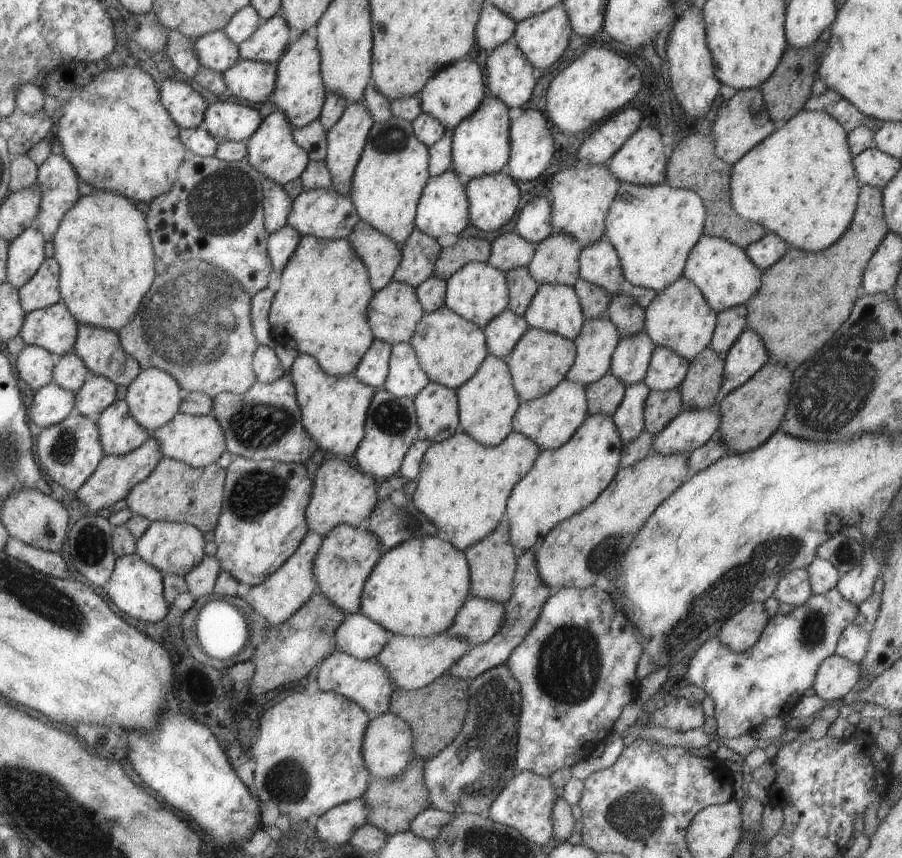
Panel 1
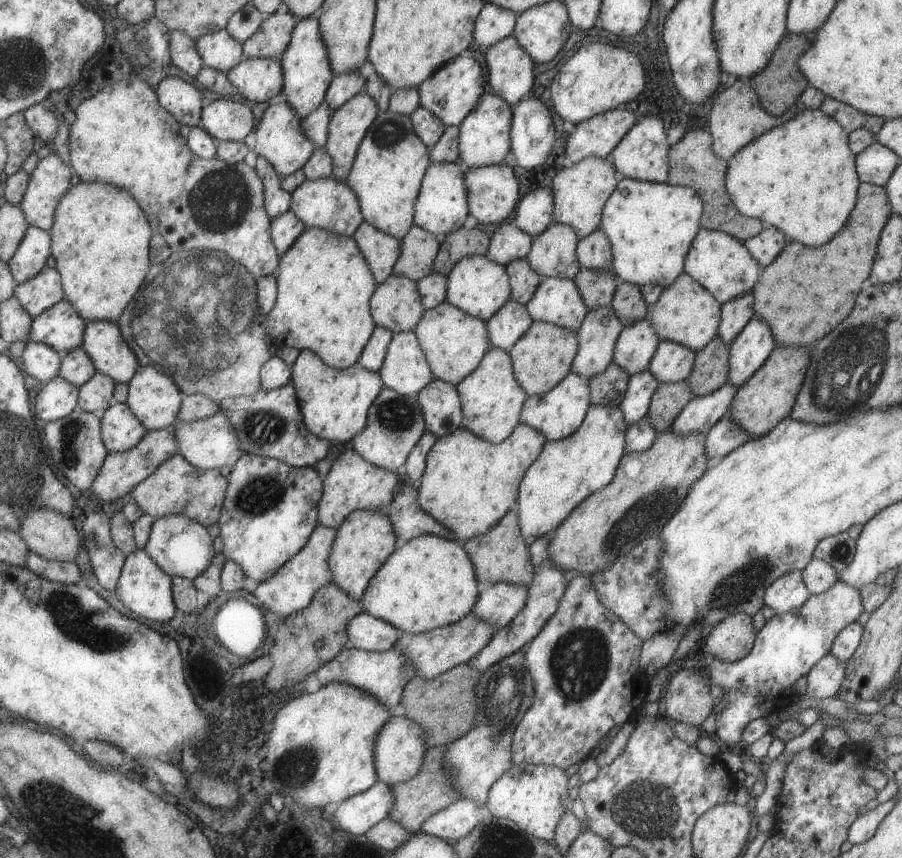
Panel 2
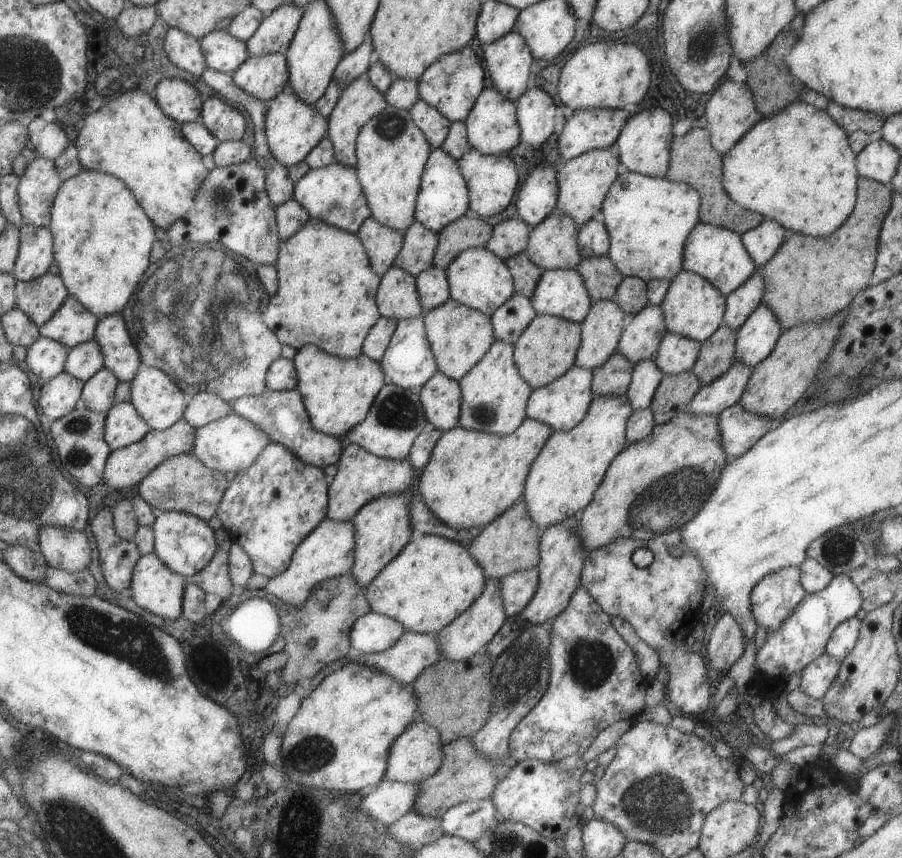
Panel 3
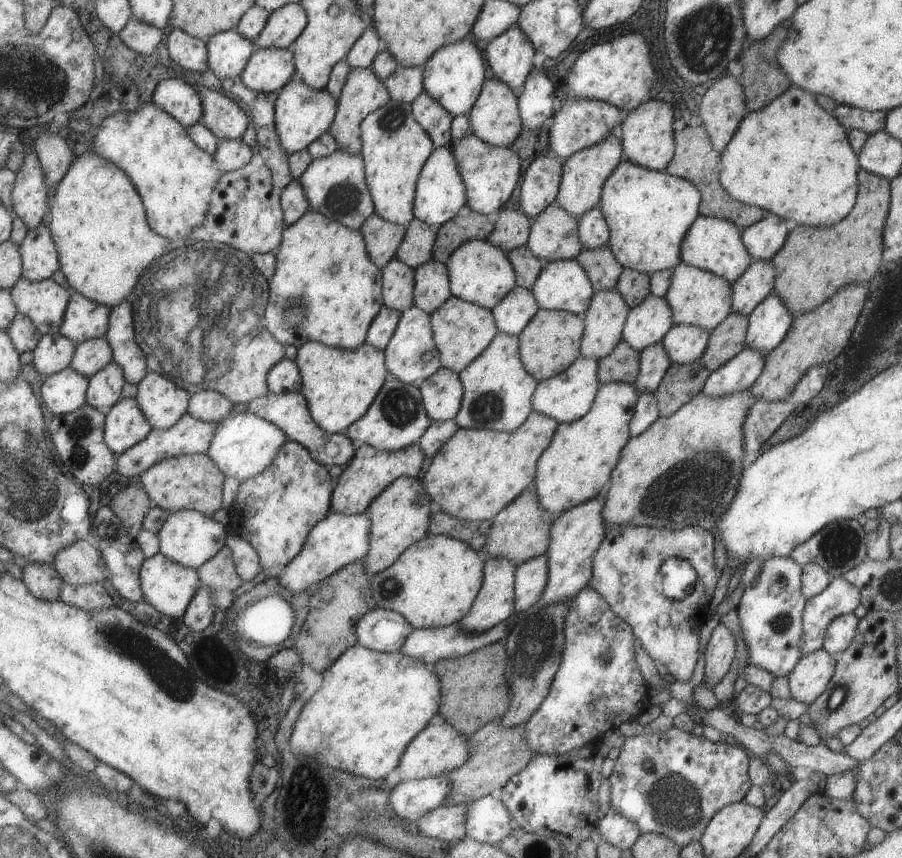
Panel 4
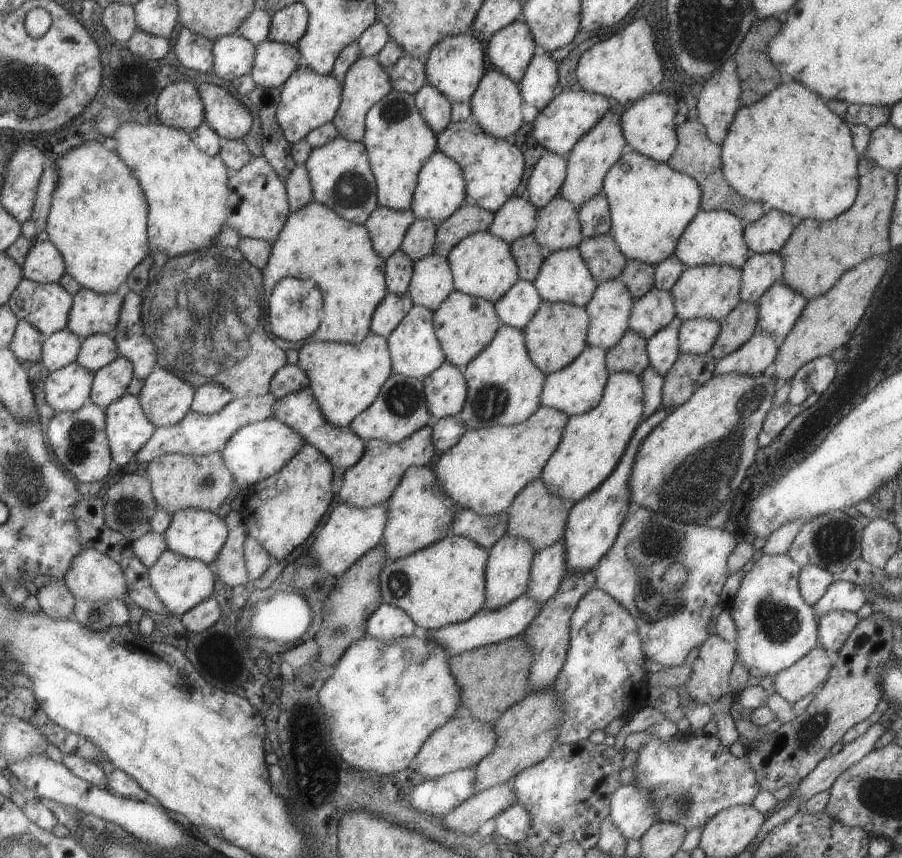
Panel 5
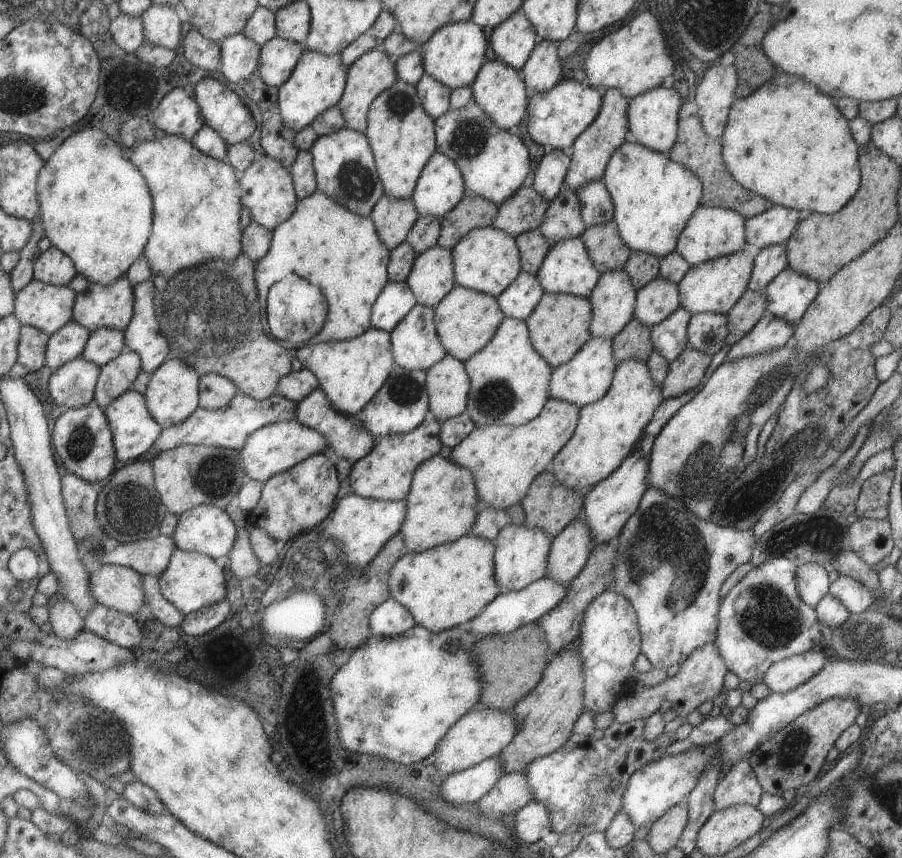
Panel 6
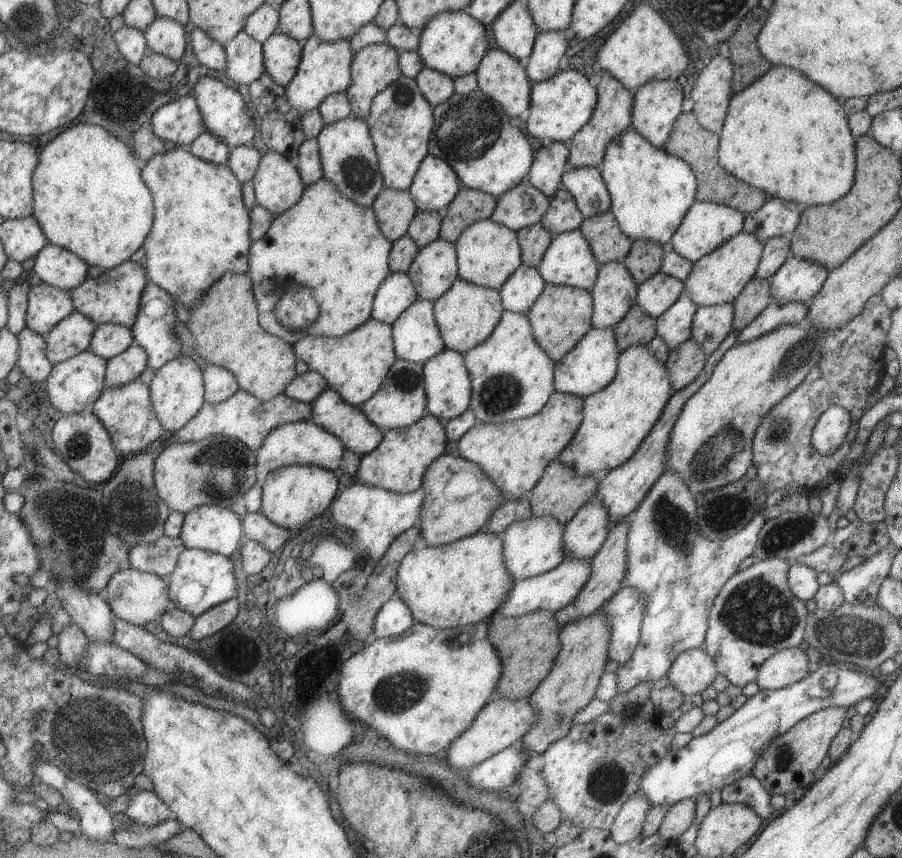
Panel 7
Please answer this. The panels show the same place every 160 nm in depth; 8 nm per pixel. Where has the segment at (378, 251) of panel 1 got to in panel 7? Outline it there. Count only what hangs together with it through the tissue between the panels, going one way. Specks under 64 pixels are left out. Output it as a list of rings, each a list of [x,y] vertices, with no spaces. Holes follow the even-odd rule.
[[[385,186],[381,187],[371,207],[380,231],[391,242],[406,234],[407,227],[417,212],[407,189],[395,190]]]

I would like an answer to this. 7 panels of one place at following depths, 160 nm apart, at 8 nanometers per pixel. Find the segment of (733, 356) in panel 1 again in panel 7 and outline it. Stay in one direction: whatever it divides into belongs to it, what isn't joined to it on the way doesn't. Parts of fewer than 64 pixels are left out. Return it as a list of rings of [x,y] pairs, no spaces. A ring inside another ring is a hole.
[[[790,254],[767,280],[772,300],[807,305],[821,288],[827,273],[822,264]]]

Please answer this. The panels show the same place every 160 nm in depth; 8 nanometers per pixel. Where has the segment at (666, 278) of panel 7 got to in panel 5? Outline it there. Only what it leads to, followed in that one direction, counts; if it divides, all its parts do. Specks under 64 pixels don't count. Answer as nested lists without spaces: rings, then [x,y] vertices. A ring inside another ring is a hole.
[[[651,287],[643,296],[633,301],[628,318],[628,328],[647,340],[654,332],[667,326],[676,315],[670,291]]]

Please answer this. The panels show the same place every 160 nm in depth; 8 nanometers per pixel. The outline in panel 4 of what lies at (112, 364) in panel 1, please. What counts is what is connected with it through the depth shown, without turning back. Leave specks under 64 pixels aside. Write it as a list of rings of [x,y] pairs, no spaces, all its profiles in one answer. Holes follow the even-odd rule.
[[[129,299],[110,309],[104,337],[111,347],[112,361],[121,367],[126,382],[136,385],[148,370],[145,355],[135,344],[134,318]]]

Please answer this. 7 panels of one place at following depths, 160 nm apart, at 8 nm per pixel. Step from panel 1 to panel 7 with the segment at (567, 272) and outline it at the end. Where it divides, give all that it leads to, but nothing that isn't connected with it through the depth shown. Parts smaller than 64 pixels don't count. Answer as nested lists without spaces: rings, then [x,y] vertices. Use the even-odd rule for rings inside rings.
[[[558,190],[549,198],[547,210],[540,223],[554,237],[562,232],[578,229],[583,219],[571,194],[566,190]]]

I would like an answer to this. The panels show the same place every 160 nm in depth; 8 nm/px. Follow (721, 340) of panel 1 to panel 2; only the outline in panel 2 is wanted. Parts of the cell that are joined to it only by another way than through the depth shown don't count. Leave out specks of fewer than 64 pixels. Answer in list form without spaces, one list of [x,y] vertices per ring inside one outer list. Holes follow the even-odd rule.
[[[751,291],[720,304],[719,338],[726,344],[739,334],[744,324],[754,315],[752,304],[754,296]]]

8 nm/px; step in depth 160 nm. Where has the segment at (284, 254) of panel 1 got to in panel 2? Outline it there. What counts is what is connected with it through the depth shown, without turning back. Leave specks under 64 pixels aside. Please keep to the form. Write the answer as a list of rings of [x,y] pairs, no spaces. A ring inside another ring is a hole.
[[[291,209],[270,218],[270,237],[273,246],[280,257],[295,239],[305,230],[305,226],[299,217],[296,217]]]

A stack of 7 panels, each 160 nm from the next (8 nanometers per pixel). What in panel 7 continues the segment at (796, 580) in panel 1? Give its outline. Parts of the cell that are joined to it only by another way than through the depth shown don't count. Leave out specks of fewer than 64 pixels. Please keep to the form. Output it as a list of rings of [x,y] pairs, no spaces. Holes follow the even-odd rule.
[[[783,559],[759,560],[727,578],[713,599],[704,642],[700,648],[716,664],[716,671],[733,686],[742,688],[755,680],[762,662],[768,656],[789,647],[799,647],[804,640],[807,609],[804,602],[793,596],[788,587],[786,572],[790,565]]]

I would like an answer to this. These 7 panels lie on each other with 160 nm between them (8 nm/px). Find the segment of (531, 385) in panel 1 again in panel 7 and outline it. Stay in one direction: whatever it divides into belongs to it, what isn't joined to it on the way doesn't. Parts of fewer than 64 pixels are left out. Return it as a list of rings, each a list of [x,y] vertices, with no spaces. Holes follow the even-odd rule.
[[[545,283],[543,290],[525,315],[528,317],[537,344],[556,362],[591,328],[592,296],[590,291],[580,288]]]

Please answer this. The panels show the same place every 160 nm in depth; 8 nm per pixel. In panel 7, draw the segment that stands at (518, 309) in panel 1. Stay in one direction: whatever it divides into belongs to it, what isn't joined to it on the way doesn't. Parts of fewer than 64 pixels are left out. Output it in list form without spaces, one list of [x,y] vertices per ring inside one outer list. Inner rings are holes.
[[[540,222],[517,229],[515,234],[520,246],[522,263],[537,268],[552,236]]]

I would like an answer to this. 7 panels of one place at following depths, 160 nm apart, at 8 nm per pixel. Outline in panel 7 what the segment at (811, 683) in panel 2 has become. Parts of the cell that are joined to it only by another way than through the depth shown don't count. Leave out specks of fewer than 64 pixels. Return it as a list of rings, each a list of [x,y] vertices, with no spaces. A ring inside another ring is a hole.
[[[789,647],[768,656],[756,674],[761,689],[777,690],[807,676],[808,658],[801,647]]]

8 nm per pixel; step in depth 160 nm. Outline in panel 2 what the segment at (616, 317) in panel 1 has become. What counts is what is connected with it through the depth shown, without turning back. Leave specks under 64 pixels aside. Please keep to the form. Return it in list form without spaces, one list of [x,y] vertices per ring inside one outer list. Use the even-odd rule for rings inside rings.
[[[618,280],[612,296],[611,308],[621,321],[623,327],[633,324],[649,315],[649,307],[643,300],[640,287],[625,281]]]

